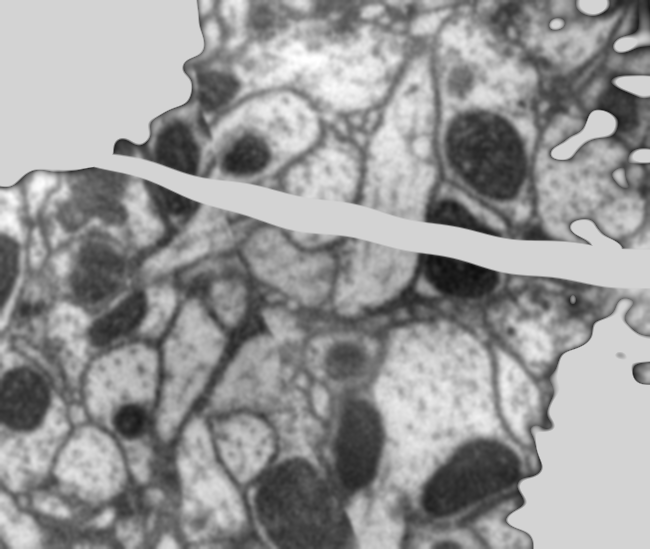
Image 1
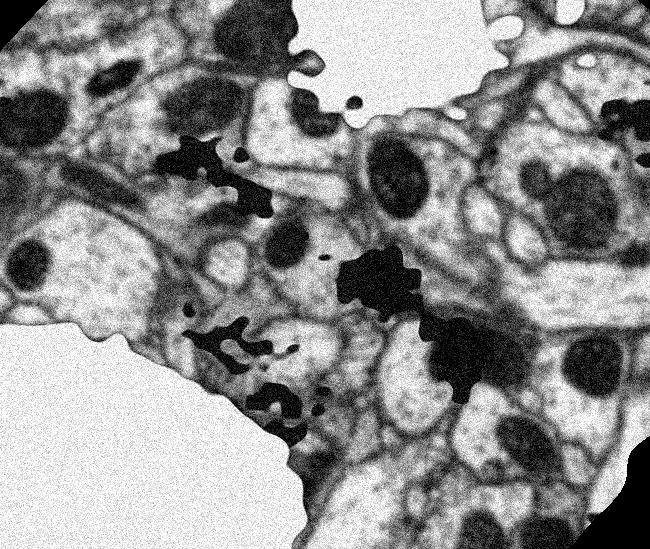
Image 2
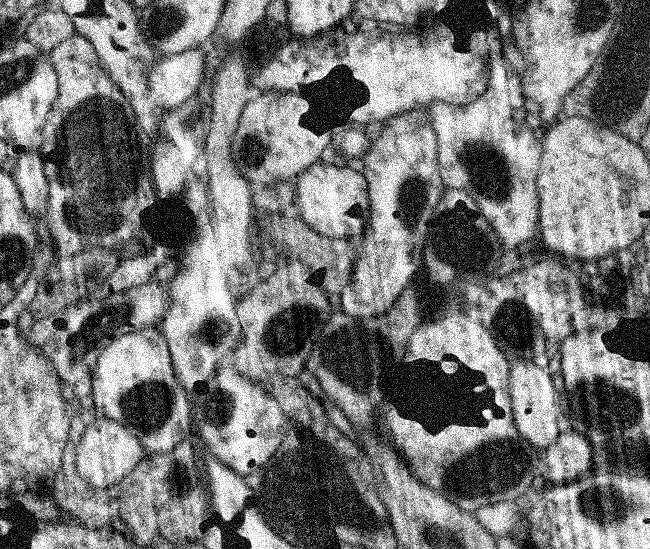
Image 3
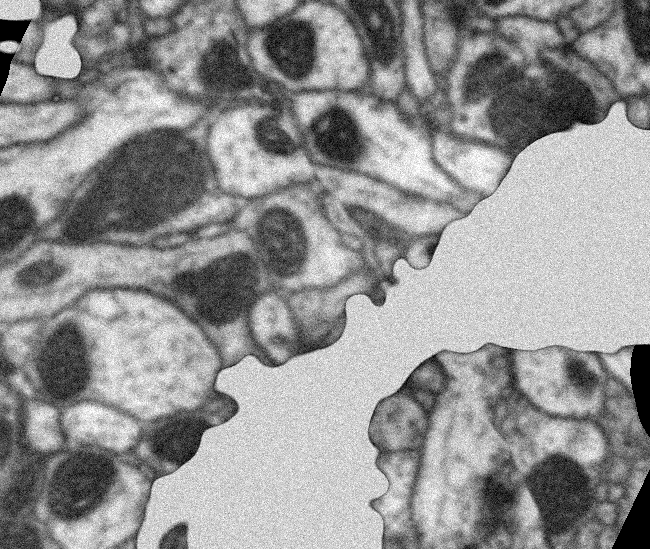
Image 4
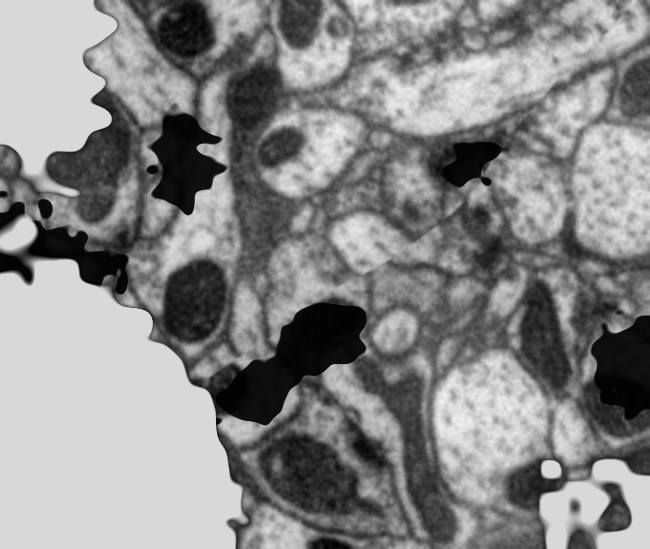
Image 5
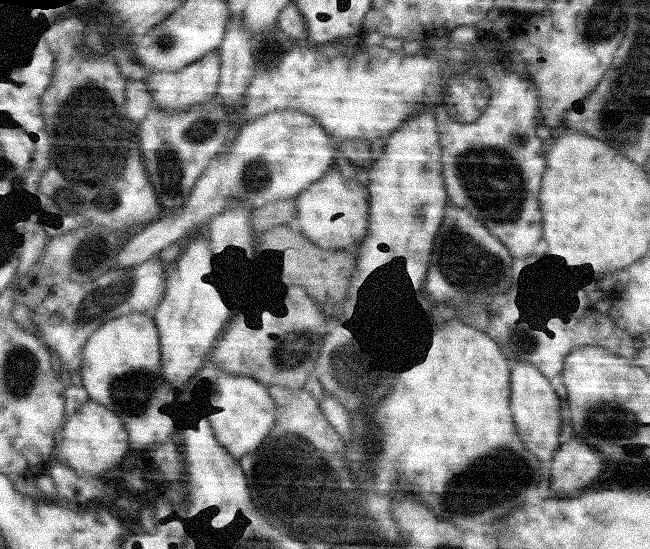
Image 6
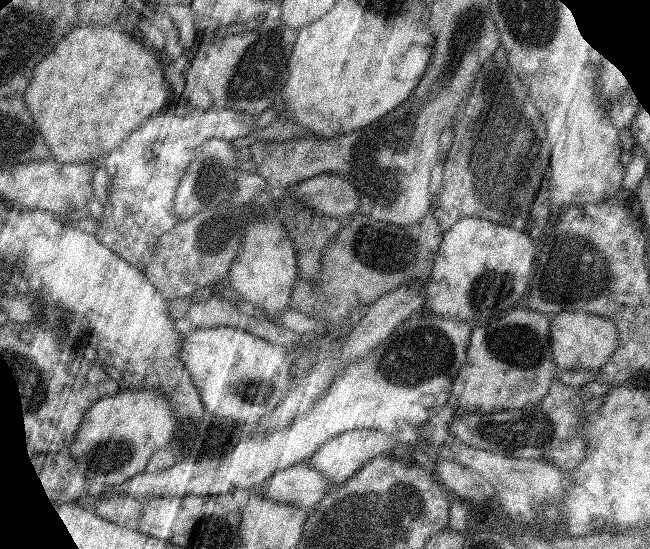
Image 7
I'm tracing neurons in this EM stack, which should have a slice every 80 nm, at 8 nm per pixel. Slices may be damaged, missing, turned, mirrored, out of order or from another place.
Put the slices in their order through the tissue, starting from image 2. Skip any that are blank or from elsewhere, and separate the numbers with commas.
2, 5, 7, 4, 3, 6, 1

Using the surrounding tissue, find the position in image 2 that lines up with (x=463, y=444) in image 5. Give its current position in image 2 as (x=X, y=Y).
(x=107, y=244)

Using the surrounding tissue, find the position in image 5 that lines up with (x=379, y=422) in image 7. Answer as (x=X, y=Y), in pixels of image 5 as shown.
(x=164, y=237)

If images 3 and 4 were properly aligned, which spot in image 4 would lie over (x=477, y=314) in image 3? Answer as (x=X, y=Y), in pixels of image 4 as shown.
(x=215, y=410)

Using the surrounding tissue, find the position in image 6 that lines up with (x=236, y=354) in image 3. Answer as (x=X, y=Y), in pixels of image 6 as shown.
(x=228, y=338)

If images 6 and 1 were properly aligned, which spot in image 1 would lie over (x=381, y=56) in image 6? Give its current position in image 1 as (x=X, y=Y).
(x=377, y=30)

